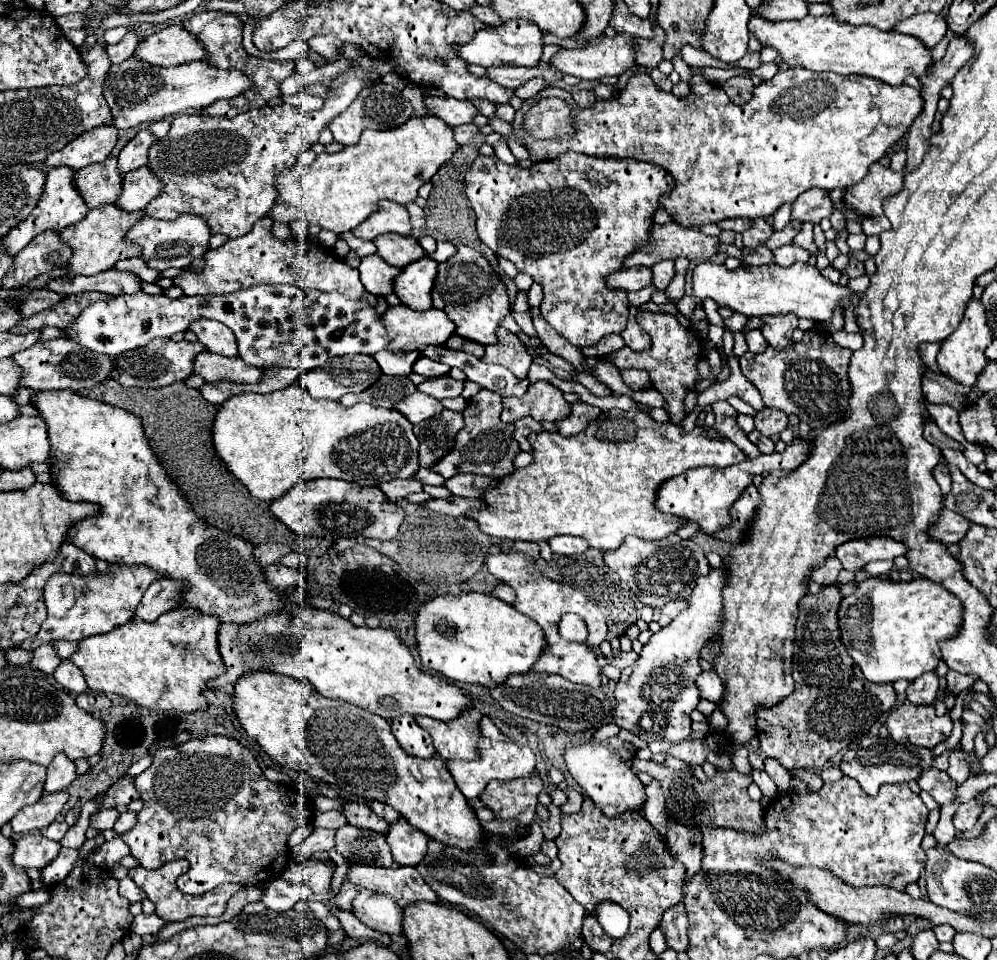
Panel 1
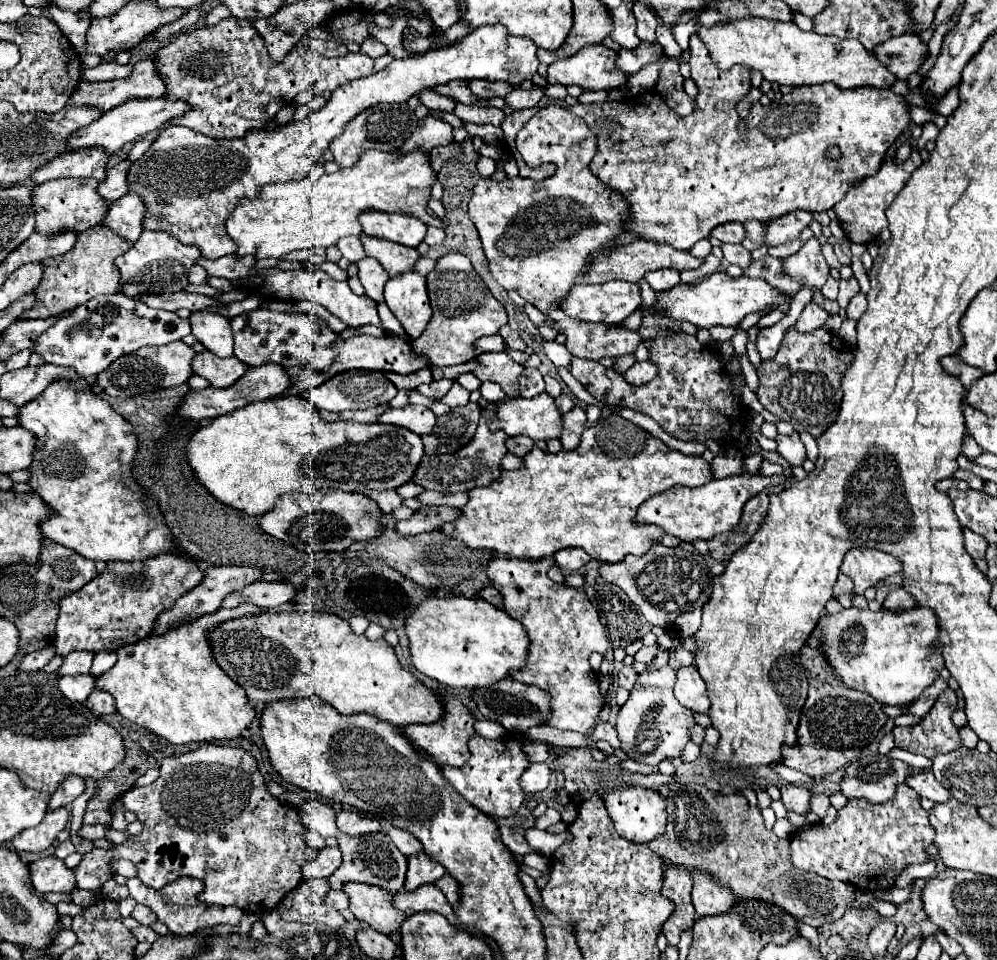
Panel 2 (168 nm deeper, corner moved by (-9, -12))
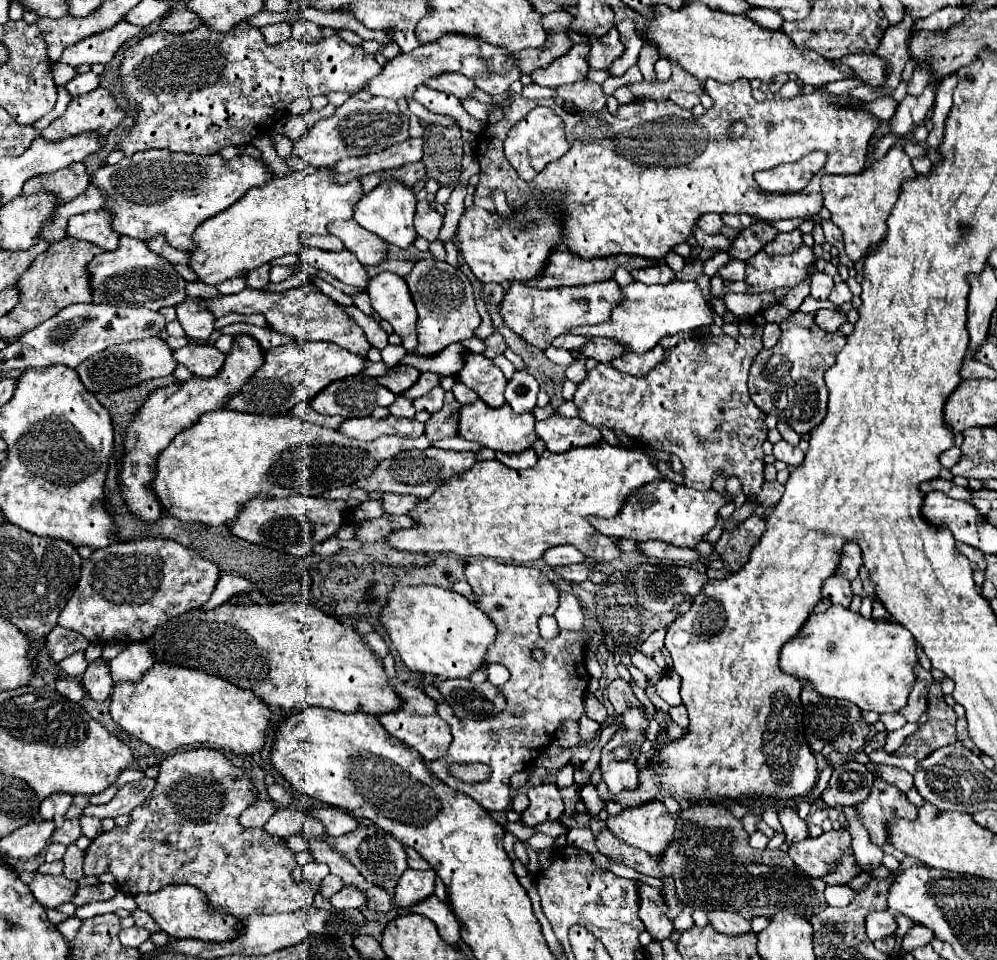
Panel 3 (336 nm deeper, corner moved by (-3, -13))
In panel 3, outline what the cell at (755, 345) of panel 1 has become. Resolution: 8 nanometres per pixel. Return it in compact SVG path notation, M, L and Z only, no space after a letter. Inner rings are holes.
M766 323L764 329L762 329L762 343L766 349L774 347L776 341L778 341L778 335L780 335L780 329L776 323Z

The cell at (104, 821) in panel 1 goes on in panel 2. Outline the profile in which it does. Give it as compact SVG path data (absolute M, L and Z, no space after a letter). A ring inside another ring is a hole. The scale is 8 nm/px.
M90 824L90 826L82 826L78 830L78 836L86 838L86 840L98 840L98 838L104 838L104 832L106 832L106 826Z

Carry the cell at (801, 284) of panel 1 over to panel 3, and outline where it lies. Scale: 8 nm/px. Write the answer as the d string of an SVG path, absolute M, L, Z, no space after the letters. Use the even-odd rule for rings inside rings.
M672 281L668 285L646 285L646 283L630 283L622 287L626 301L612 311L612 317L606 323L592 327L576 327L572 333L576 335L592 335L592 337L610 337L628 347L632 353L650 351L662 337L678 335L684 331L692 331L698 327L708 327L714 323L714 299L724 299L726 289L732 281L724 281L724 289L718 295L710 293L710 299L704 297L702 289L694 281Z

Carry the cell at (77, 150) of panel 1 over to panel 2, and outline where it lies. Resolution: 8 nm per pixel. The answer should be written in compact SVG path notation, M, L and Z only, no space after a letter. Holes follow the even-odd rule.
M82 148L76 152L62 154L50 164L44 164L34 172L34 176L30 176L30 180L34 184L42 184L54 178L94 178L102 182L106 178L106 162L108 154L104 150Z

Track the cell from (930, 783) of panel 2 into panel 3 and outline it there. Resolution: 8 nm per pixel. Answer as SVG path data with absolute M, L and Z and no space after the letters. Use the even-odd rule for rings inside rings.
M876 765L876 769L878 769L878 775L884 781L896 785L902 793L908 793L910 789L914 789L914 777L912 777L912 773L900 769L900 767L890 767L890 765Z

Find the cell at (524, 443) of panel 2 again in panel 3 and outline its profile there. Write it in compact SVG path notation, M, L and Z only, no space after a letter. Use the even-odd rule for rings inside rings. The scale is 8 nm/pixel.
M526 449L524 453L496 453L496 459L512 469L528 469L536 465L538 455L534 453L534 449Z

